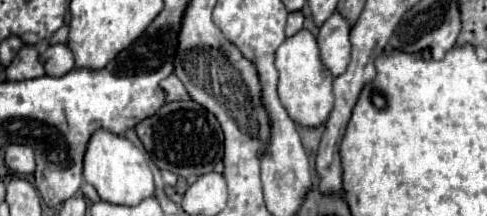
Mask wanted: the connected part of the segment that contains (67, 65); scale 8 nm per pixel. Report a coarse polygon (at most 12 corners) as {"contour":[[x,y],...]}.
{"contour":[[67,45],[43,51],[47,75],[65,75],[75,67]]}

